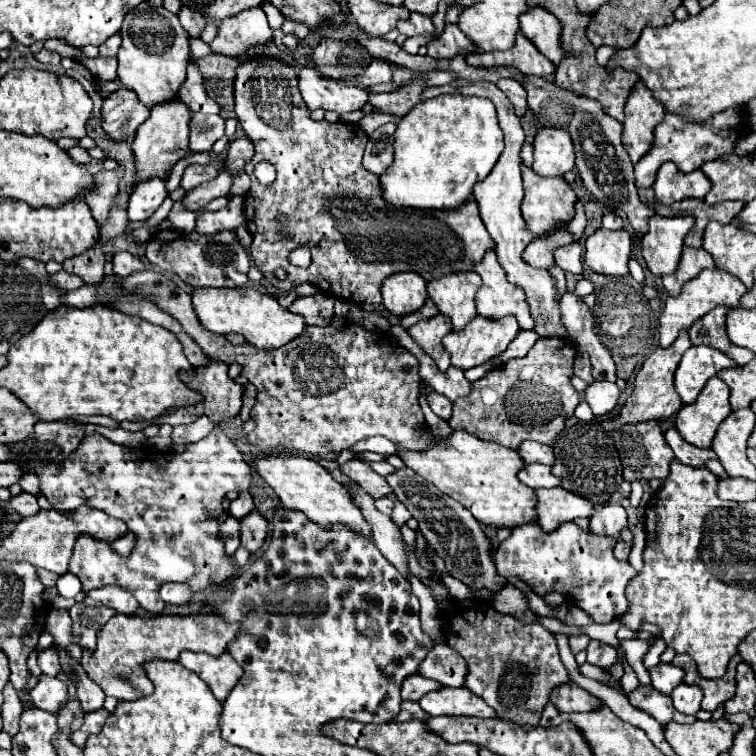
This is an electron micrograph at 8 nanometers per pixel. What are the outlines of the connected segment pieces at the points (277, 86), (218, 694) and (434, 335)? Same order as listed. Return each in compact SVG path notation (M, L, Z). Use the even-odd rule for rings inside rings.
M268 57L260 61L252 59L248 63L242 63L236 71L234 95L238 121L242 123L246 135L252 139L256 147L248 173L252 175L252 165L256 165L258 161L272 163L278 173L272 185L260 185L258 179L252 177L248 199L244 199L244 215L248 231L254 237L250 257L256 263L258 271L264 275L264 279L280 293L288 293L292 287L310 283L316 285L322 293L334 293L332 297L336 299L344 299L358 305L380 305L380 285L386 277L400 271L416 271L426 281L432 281L454 271L470 271L476 263L482 261L484 253L494 247L490 233L486 233L486 227L482 225L478 205L474 199L468 199L458 209L431 209L431 216L428 209L396 209L394 205L388 205L382 197L378 175L366 171L362 165L362 153L368 137L364 129L356 123L312 121L306 103L302 101L302 95L298 91L298 77L294 65L286 65L282 61ZM276 215L288 217L288 223L284 227L292 233L290 241L284 241L276 235L276 227L280 227L274 223ZM300 245L306 245L312 251L312 265L308 269L294 267L288 261L290 251L298 249ZM278 267L288 271L286 281L278 281L274 277L274 271Z
M184 651L180 655L180 663L206 681L218 701L226 701L228 693L242 677L242 667L230 657L230 653L224 653L222 657L210 657L206 653Z
M438 313L432 319L420 321L414 327L408 329L412 339L424 349L426 355L430 355L440 371L446 371L450 367L450 355L446 349L442 349L442 337L452 331L452 321L446 319L446 315Z

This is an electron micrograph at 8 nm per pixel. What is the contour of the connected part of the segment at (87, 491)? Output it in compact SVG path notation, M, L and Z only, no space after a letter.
M214 425L208 437L188 445L186 453L174 455L164 467L156 465L150 459L144 459L142 451L116 445L106 437L94 433L86 435L76 450L62 460L62 463L38 465L34 473L40 477L42 495L46 495L54 509L68 513L78 509L80 505L90 505L94 509L104 511L110 517L122 519L128 525L128 529L136 533L136 547L128 559L116 555L110 549L110 543L106 541L96 541L88 535L82 535L76 541L76 549L70 561L70 573L74 573L82 581L82 589L86 593L96 587L118 585L130 591L148 615L156 617L164 609L164 601L158 593L164 583L184 583L192 591L202 591L210 585L222 585L224 581L234 577L232 561L230 557L226 559L224 543L220 541L220 523L228 517L228 513L224 513L222 499L228 491L248 491L250 465L244 461L242 453L218 425Z

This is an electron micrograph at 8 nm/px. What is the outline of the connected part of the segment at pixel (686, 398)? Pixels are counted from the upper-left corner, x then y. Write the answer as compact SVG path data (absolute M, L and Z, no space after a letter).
M692 345L684 353L684 357L676 369L674 383L676 383L676 391L682 397L682 401L686 405L692 403L698 397L698 393L702 391L702 387L706 385L706 381L726 367L736 367L736 363L728 355L720 353L714 347Z

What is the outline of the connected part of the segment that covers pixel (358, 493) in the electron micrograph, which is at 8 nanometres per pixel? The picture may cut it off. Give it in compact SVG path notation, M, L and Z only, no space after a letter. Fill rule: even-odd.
M356 483L348 485L348 489L352 491L352 499L354 503L362 509L364 519L368 521L370 529L372 529L372 539L376 543L376 547L382 551L382 555L402 573L404 579L408 579L410 569L408 569L408 561L406 561L406 553L404 553L404 541L400 535L400 529L390 521L390 517L382 515L376 507L374 507L374 499L370 499Z

